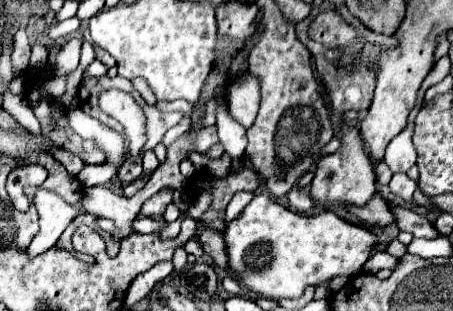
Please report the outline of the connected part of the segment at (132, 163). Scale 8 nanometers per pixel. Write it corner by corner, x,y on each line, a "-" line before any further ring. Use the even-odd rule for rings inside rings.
126,154
126,160
124,160
124,164
122,164
122,168
118,170
116,176
118,176
120,182
124,182
124,184
130,184
132,180
140,178
140,176
142,176
142,158
132,160
132,158

